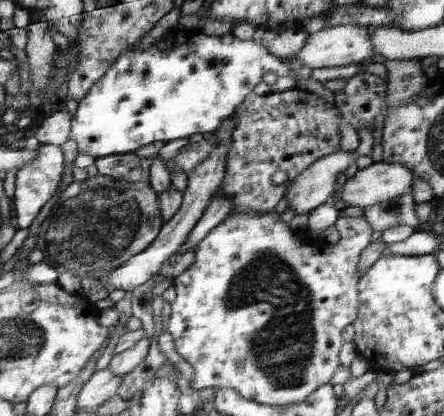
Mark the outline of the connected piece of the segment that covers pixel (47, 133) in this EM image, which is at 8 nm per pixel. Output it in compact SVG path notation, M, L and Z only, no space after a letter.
M67 109L57 111L39 120L39 127L35 130L40 145L61 147L70 140L72 115Z

